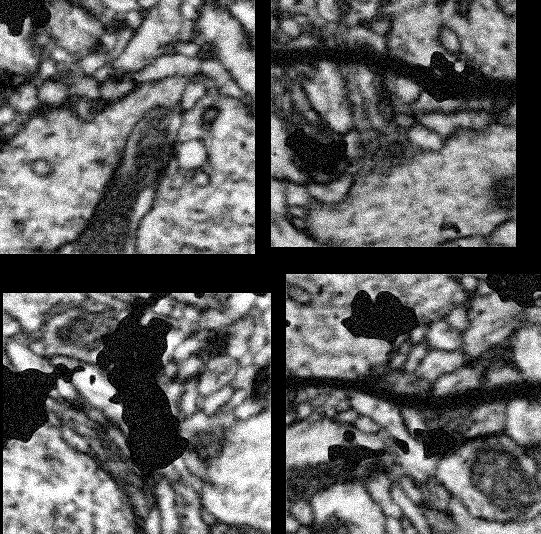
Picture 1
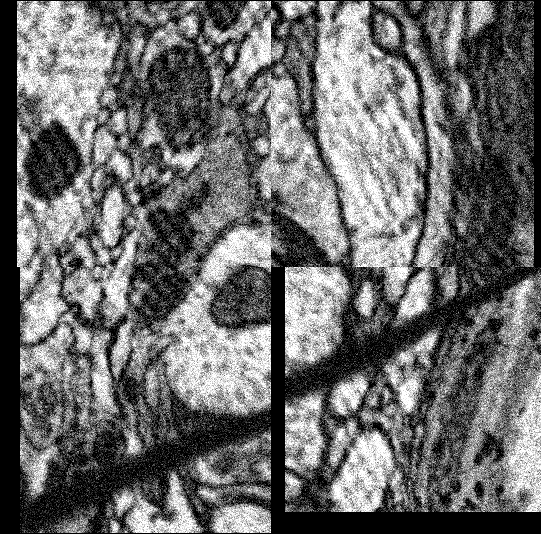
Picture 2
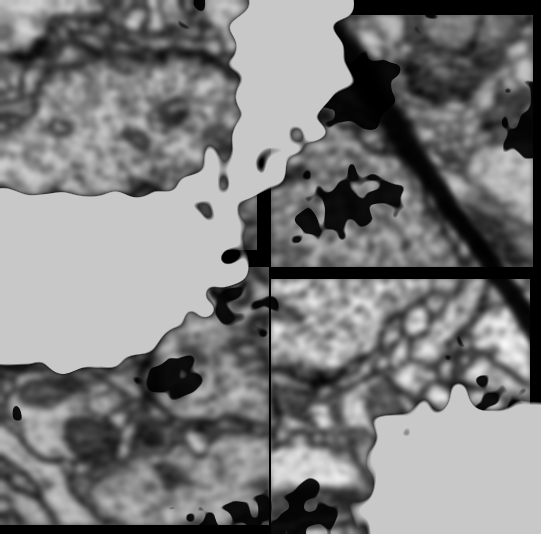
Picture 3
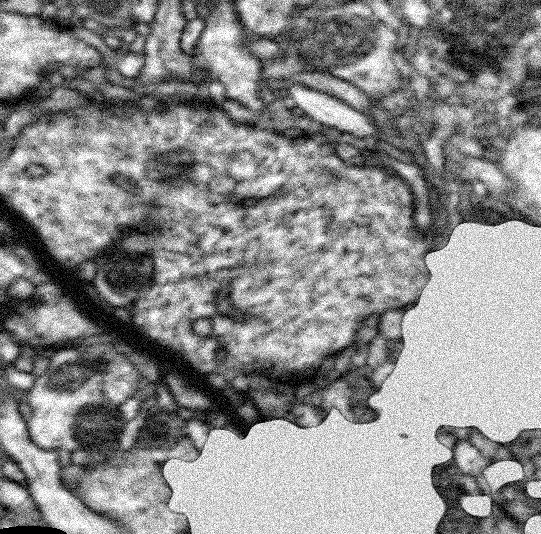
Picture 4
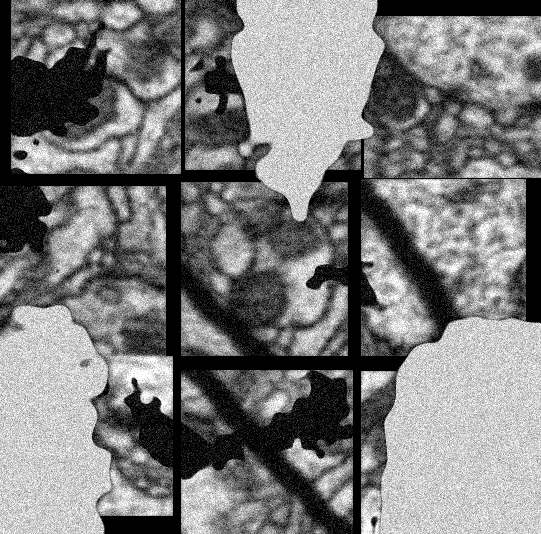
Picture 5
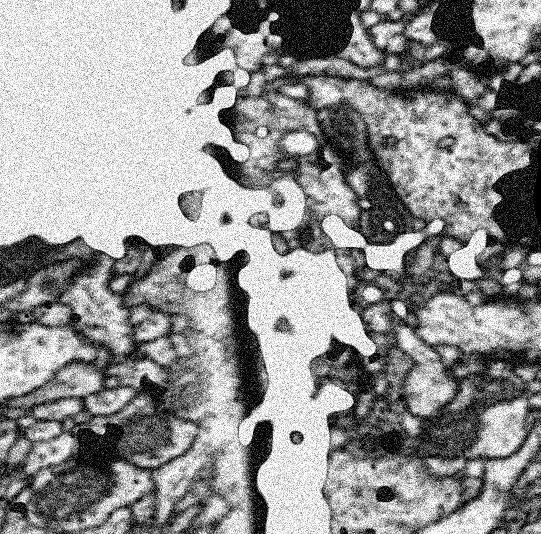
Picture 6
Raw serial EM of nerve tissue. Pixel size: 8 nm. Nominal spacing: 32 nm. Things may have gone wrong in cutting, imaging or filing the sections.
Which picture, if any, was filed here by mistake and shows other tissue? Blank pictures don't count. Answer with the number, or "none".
2

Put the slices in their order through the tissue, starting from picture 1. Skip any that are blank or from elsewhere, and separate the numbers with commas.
1, 6, 5, 4, 3

